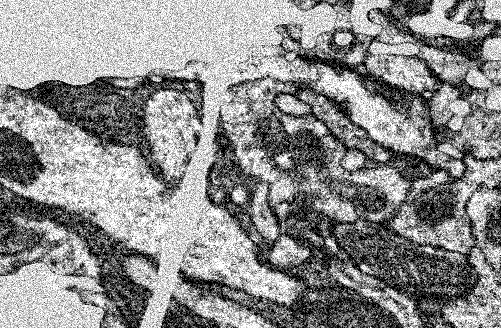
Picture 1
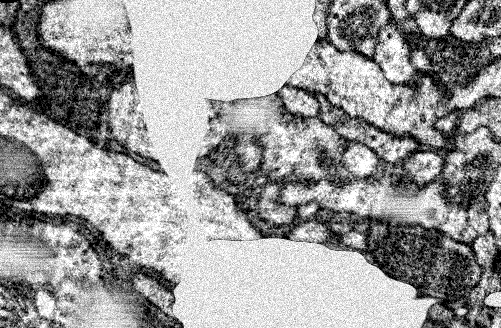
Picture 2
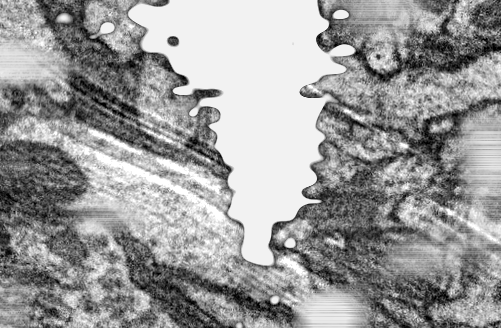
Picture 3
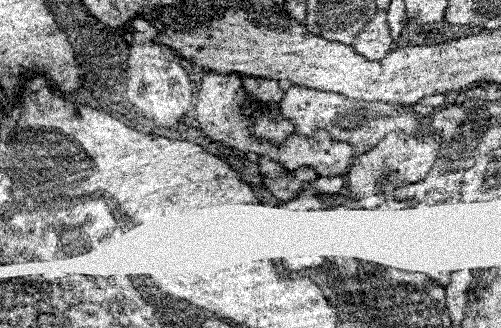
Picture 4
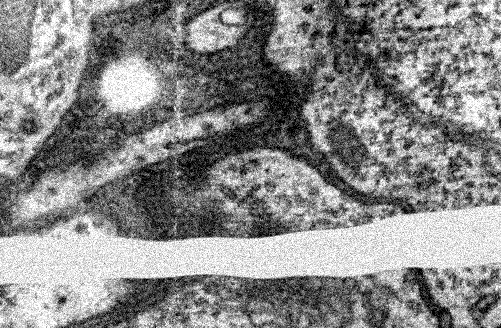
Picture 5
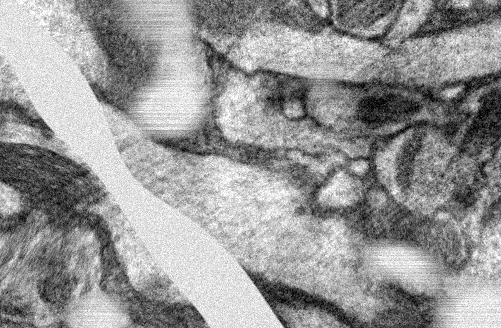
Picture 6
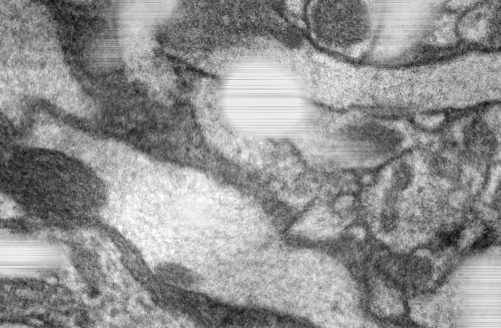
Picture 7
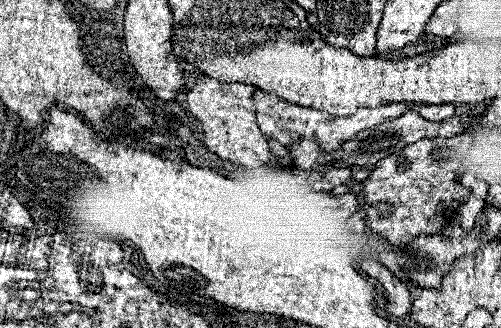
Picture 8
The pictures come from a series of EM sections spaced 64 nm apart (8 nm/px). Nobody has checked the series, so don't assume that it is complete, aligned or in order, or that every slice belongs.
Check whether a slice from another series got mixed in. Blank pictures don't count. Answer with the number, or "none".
5

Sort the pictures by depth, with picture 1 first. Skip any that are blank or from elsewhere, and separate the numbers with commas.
1, 2, 3, 4, 6, 7, 8

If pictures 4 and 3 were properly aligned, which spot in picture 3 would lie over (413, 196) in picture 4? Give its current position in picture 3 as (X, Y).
(419, 215)

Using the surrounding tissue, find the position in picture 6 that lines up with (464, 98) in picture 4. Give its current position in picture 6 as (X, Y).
(485, 90)

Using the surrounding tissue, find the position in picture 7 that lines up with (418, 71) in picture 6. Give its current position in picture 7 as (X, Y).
(395, 101)

